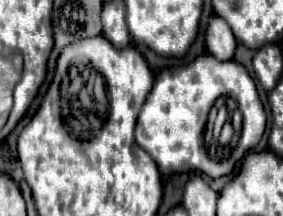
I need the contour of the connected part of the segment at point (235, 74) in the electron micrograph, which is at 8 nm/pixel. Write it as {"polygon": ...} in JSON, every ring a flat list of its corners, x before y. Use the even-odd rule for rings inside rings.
{"polygon":[[201,54,189,64,163,68,155,76,155,84,139,112,135,126,135,142,157,162,163,174,171,172,193,172,201,170,211,178,229,174,235,164,251,150,263,136,267,116,257,94,257,86,243,64,237,60,217,60,211,54],[219,96,231,96,237,100,243,114,243,130,237,146,229,158,213,160,203,146,203,130,207,114]]}

